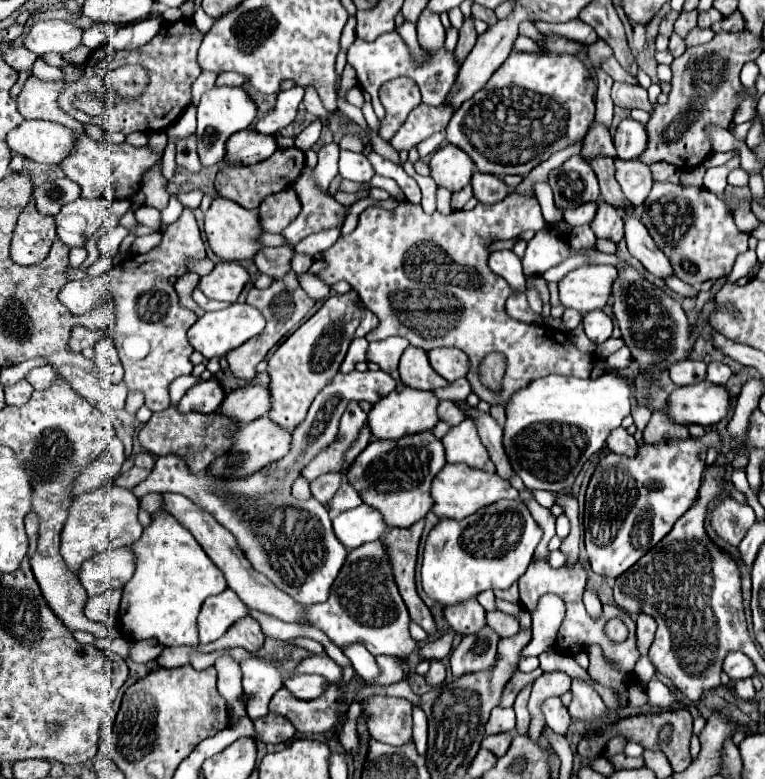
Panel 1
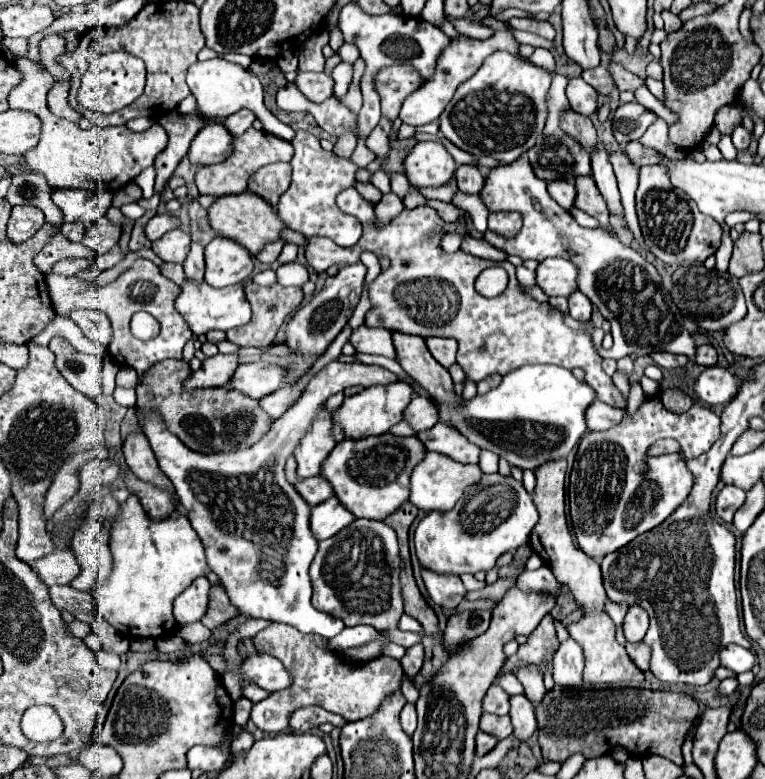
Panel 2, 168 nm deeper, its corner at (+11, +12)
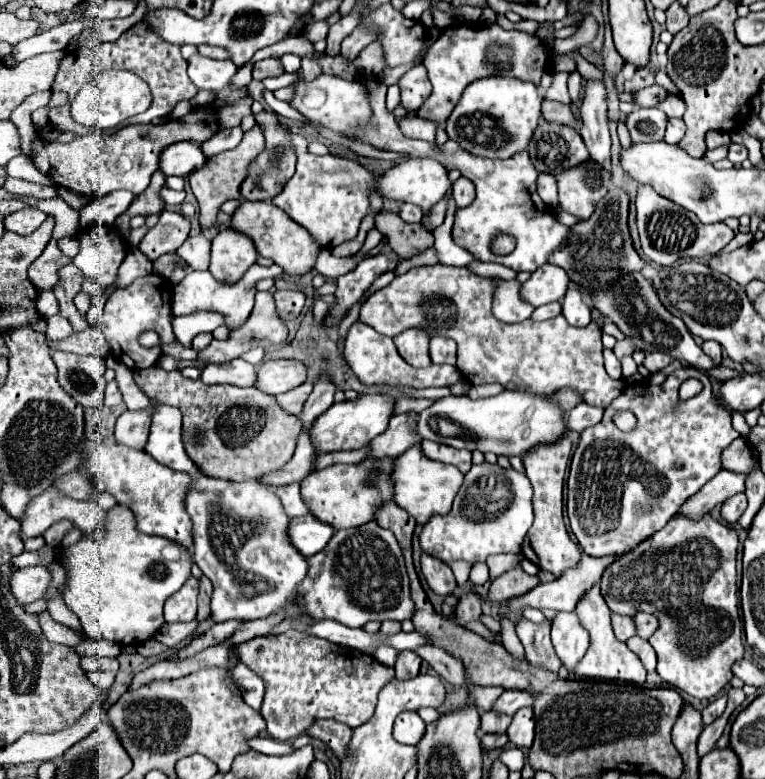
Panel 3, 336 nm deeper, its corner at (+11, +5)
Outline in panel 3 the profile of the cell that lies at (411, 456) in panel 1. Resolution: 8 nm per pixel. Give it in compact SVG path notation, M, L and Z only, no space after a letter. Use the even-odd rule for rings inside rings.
M379 459L379 461L361 461L357 465L331 465L321 471L313 471L301 483L303 501L309 507L309 513L315 515L319 521L335 527L335 529L351 529L365 525L367 521L375 519L375 509L383 501L391 501L393 495L393 459Z

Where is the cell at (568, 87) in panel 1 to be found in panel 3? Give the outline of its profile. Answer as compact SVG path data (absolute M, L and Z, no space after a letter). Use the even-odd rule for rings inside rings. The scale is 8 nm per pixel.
M485 77L471 83L447 119L447 135L465 151L491 159L509 159L523 151L541 119L541 97L533 83L507 77Z

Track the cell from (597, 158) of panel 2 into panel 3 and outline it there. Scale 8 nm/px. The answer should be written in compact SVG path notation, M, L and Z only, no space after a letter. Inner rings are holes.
M587 79L585 97L581 105L581 119L583 119L583 127L579 129L579 133L589 149L589 155L593 161L603 165L609 159L609 149L611 149L605 81Z

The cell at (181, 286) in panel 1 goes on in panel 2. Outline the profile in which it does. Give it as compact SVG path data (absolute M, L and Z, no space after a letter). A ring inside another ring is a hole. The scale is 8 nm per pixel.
M163 264L161 272L165 278L173 280L177 286L183 286L185 282L185 274L183 274L183 266L181 264Z

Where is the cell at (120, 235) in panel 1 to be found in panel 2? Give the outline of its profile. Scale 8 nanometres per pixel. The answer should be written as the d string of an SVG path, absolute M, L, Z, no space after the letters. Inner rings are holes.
M113 222L93 224L85 232L85 238L81 242L87 248L91 248L93 252L97 252L99 256L103 256L103 254L107 254L119 242L119 236L121 236L121 226L119 224L113 224Z

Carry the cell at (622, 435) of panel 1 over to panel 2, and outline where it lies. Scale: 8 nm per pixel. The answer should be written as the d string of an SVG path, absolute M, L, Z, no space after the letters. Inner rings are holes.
M595 400L587 408L587 428L597 430L597 432L605 432L605 430L613 428L615 424L619 424L619 420L623 420L623 416L625 416L625 410L611 408L609 404Z

